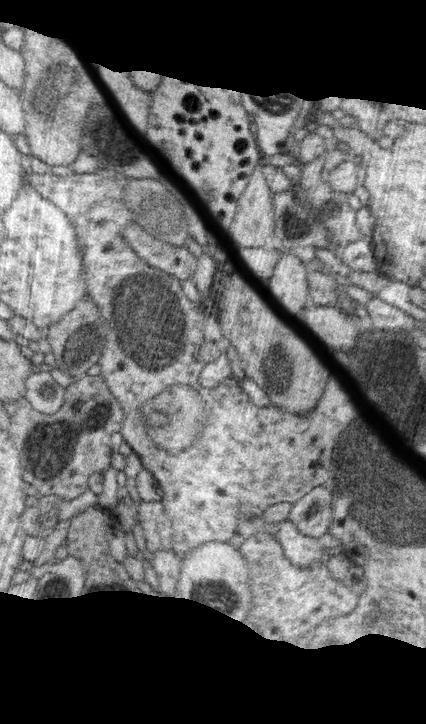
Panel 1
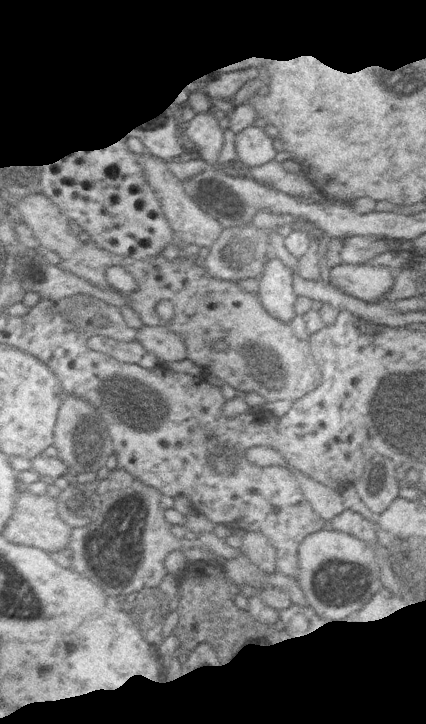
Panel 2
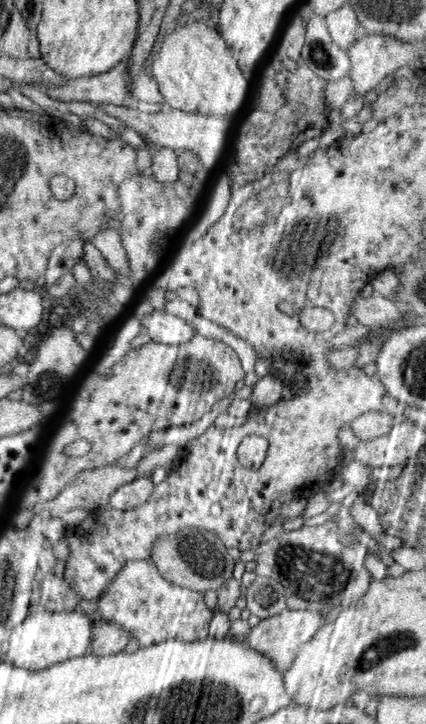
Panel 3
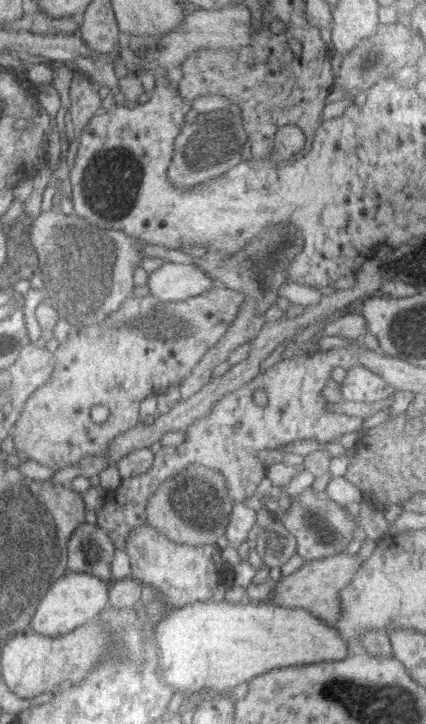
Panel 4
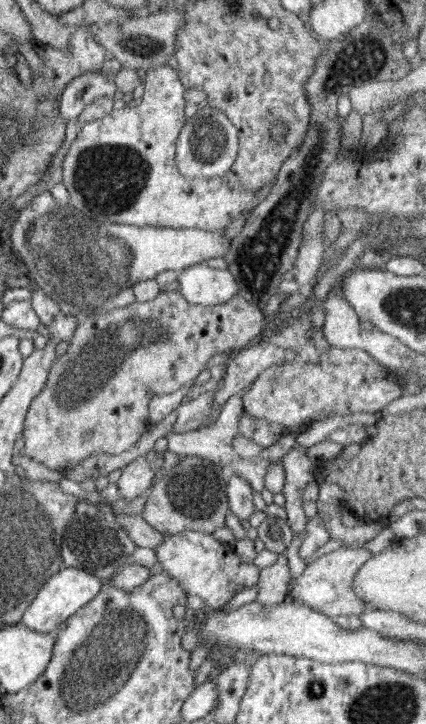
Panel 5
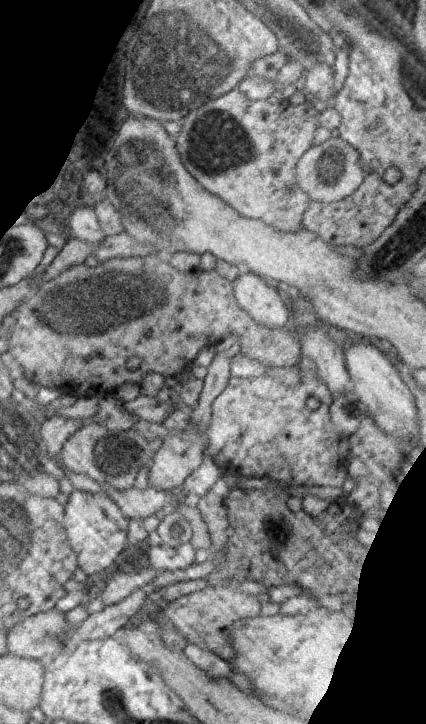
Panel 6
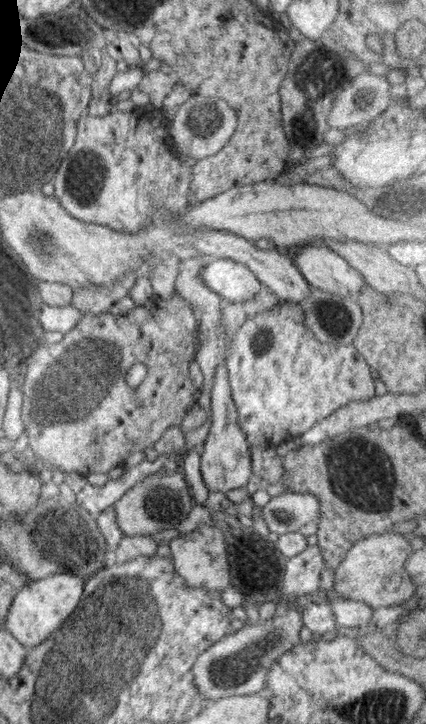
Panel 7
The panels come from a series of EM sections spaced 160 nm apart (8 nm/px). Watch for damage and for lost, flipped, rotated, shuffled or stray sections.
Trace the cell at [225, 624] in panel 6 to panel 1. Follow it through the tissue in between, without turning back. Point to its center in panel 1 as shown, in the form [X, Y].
[0, 371]

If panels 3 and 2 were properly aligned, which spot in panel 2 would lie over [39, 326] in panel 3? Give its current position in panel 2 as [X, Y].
[245, 158]

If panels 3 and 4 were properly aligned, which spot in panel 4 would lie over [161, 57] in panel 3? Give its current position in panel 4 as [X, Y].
[124, 0]

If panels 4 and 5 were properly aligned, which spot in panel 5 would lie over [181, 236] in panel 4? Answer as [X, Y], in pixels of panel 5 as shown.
[194, 238]

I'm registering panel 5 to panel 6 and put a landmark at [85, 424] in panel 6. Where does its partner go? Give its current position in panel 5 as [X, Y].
[139, 483]

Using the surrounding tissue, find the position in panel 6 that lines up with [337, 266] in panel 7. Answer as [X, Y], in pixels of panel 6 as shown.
[366, 355]

